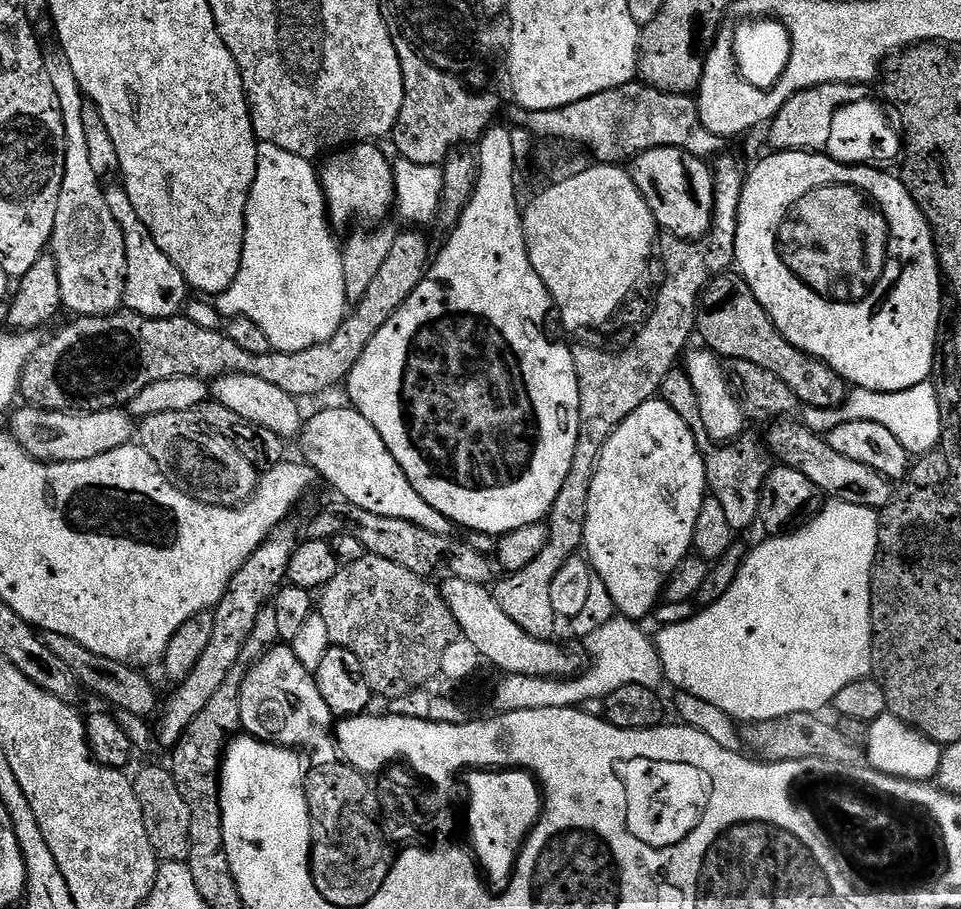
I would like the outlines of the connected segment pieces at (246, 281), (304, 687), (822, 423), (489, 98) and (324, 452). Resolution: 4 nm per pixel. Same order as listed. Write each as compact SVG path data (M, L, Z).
M260 144L254 186L244 215L242 266L238 278L214 300L221 317L250 318L266 334L269 349L277 352L306 350L334 338L338 326L342 326L350 312L346 278L342 278L342 244L339 239L336 241L335 234L317 165L298 154L290 154L290 150L282 150L282 146Z
M290 646L268 649L268 652L262 654L262 658L258 658L258 662L254 662L254 666L249 668L242 682L240 727L247 735L253 736L256 740L265 740L267 744L279 744L282 748L300 749L305 753L313 752L317 765L333 763L338 756L338 749L334 743L334 717L330 706L326 706L322 699L315 675L308 672L302 666L302 662L298 662L298 654L294 654Z
M932 382L914 386L901 392L875 392L865 388L852 388L848 396L836 408L803 409L802 422L811 432L827 434L834 426L842 426L842 422L878 422L902 442L902 446L910 454L931 452L940 443L942 425L939 422L938 394Z
M395 18L386 19L386 30L390 30L390 38L394 42L394 50L398 50L398 62L402 66L402 82L404 83L404 101L402 110L396 119L396 125L392 127L390 140L396 143L399 159L409 160L418 166L440 166L444 161L457 151L461 145L479 141L487 128L493 127L496 115L500 112L500 100L492 93L492 90L476 90L469 88L467 83L459 75L438 70L426 58L420 56L418 49L411 40L404 37L404 31Z
M351 406L326 408L308 419L301 427L298 437L303 461L317 475L326 480L345 503L359 506L382 517L402 518L411 524L429 530L439 536L453 536L456 525L439 514L414 487L410 486L405 471L390 454L378 430L370 424L360 411Z

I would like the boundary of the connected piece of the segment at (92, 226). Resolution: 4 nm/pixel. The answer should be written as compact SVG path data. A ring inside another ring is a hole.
M45 51L44 65L50 74L50 82L54 82L54 90L58 94L58 102L62 106L62 122L66 126L66 158L62 174L62 190L58 194L58 210L54 214L54 230L50 255L58 266L58 286L62 286L62 305L73 313L73 317L110 316L121 311L126 290L126 242L122 239L122 226L114 222L114 214L110 214L110 206L106 206L104 197L105 185L102 177L94 174L86 146L86 133L82 126L82 106L86 102L84 91L78 86L78 78L74 78L74 70L70 70L70 62L63 51Z

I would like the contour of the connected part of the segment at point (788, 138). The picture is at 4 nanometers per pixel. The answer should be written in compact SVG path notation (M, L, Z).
M819 84L802 90L786 101L782 110L778 110L772 117L767 129L768 140L773 144L771 147L782 152L823 153L827 139L830 138L831 127L834 126L835 112L844 104L856 103L865 99L865 96L865 89L858 84Z

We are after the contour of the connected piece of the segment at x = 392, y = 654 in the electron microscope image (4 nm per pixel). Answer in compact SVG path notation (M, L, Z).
M367 554L358 558L358 562L343 565L328 585L319 589L318 614L326 622L332 645L350 650L362 662L362 674L366 674L373 697L385 696L388 702L431 685L431 680L440 676L446 650L461 639L460 627L454 614L450 614L444 593L431 579L406 570L406 566L398 566L398 562L386 562L386 558Z

